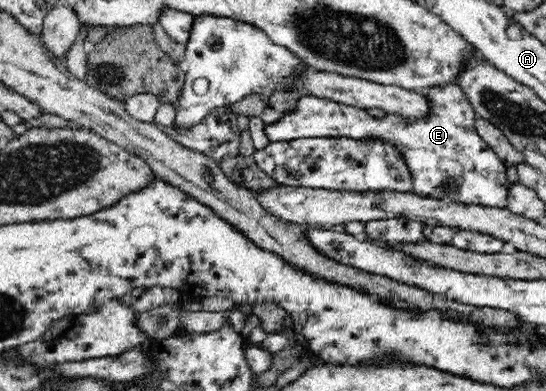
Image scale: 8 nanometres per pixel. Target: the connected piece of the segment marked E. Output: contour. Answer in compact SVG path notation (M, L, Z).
M458 83L424 92L431 101L432 112L424 119L416 119L415 126L401 126L399 115L376 118L369 115L367 109L301 94L295 110L284 113L273 124L267 124L265 134L270 142L302 137L348 137L354 140L379 137L381 141L396 145L403 153L413 179L412 188L418 195L463 205L503 208L511 188L505 176L507 167L478 134L478 117L468 96Z

